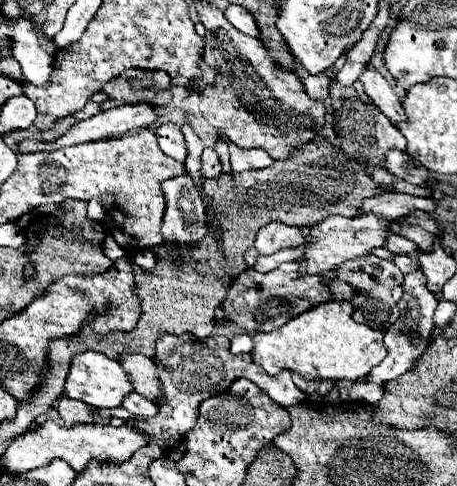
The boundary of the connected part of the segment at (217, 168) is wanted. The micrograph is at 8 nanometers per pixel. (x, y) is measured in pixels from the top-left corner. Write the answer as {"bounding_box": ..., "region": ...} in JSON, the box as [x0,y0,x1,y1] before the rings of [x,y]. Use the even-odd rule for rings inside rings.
{"bounding_box":[202,147,222,179],"region":[[[206,147],[204,153],[202,153],[202,173],[204,177],[212,179],[212,177],[218,177],[222,173],[222,165],[220,165],[220,159],[216,155],[214,149]]]}

